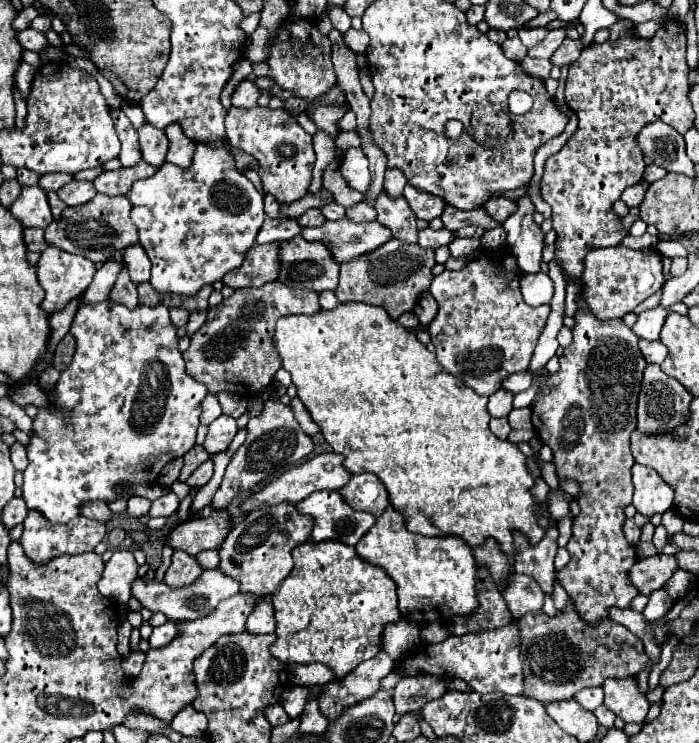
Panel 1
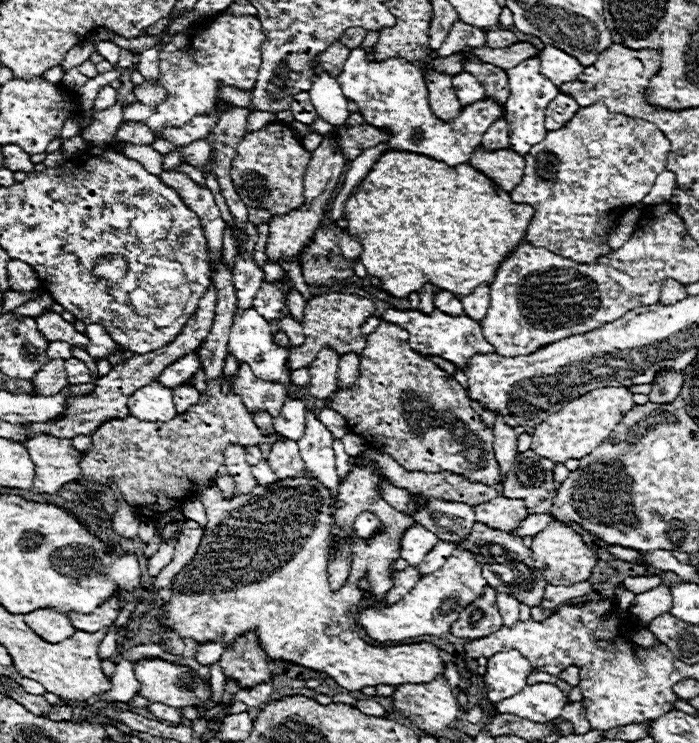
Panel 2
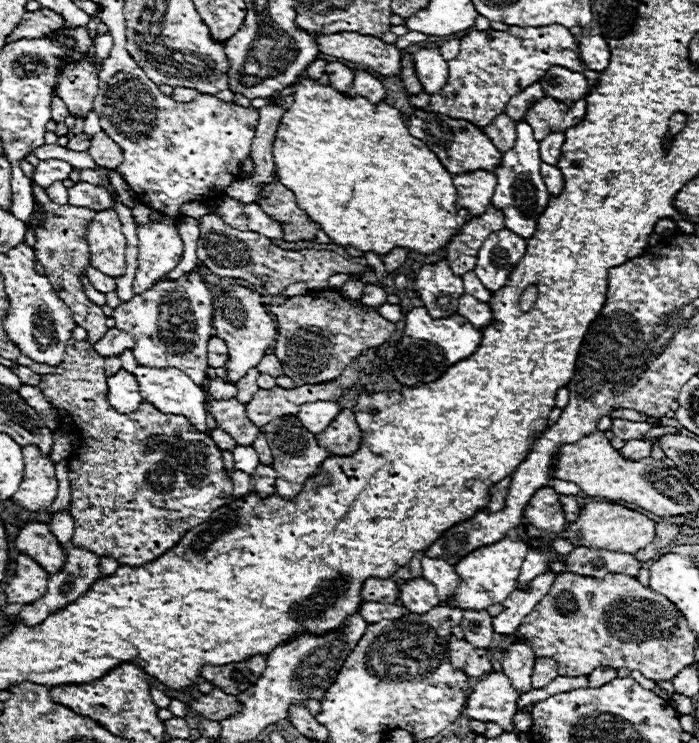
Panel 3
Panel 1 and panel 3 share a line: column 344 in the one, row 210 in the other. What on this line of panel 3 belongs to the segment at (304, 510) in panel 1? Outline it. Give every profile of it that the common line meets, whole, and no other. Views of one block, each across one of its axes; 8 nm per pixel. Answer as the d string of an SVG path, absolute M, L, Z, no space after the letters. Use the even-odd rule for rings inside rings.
M524 120L516 122L516 144L512 150L508 150L502 156L502 164L498 166L496 178L496 192L492 196L492 204L504 212L504 224L508 230L512 230L514 234L522 236L522 238L532 238L536 232L536 218L544 212L544 208L548 206L548 190L546 184L542 180L540 174L540 152L538 152L538 140L534 138L534 130L530 128L530 124L526 124Z

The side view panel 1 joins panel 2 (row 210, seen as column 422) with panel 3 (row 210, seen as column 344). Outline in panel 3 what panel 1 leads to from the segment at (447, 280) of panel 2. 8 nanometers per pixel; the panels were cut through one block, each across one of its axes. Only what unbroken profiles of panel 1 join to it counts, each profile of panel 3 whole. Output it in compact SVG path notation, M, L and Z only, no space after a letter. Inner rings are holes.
M304 78L300 84L284 88L268 98L268 102L282 100L294 92L294 104L282 116L272 154L276 160L276 176L296 196L296 204L320 224L326 236L338 246L352 246L360 252L374 252L378 256L390 254L394 248L430 256L444 248L472 218L468 212L456 208L456 188L452 174L440 164L438 156L418 138L414 138L400 112L386 102L370 104L366 98L344 98L342 92L320 86Z

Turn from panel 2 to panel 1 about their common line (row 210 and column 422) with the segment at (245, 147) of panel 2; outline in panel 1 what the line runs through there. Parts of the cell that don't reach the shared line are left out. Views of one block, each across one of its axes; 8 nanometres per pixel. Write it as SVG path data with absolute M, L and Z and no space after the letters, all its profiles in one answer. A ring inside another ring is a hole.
M390 240L378 250L358 256L340 266L340 282L336 288L336 296L340 302L364 302L372 306L382 306L390 318L398 318L404 312L410 312L420 292L428 290L432 274L430 268L434 266L434 250L422 248L418 244L406 244L400 240Z

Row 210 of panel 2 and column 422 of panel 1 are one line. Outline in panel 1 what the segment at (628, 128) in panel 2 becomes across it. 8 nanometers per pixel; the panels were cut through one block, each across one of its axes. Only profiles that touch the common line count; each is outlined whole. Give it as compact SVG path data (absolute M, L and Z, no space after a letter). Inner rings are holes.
M388 506L386 512L376 520L376 524L364 534L364 538L358 542L356 552L366 560L372 562L374 566L382 566L392 580L398 586L398 608L400 614L408 620L416 620L418 624L428 624L428 622L446 622L450 616L468 616L474 612L478 606L476 600L476 560L472 556L472 548L462 542L462 538L454 536L418 536L406 530L404 518Z

